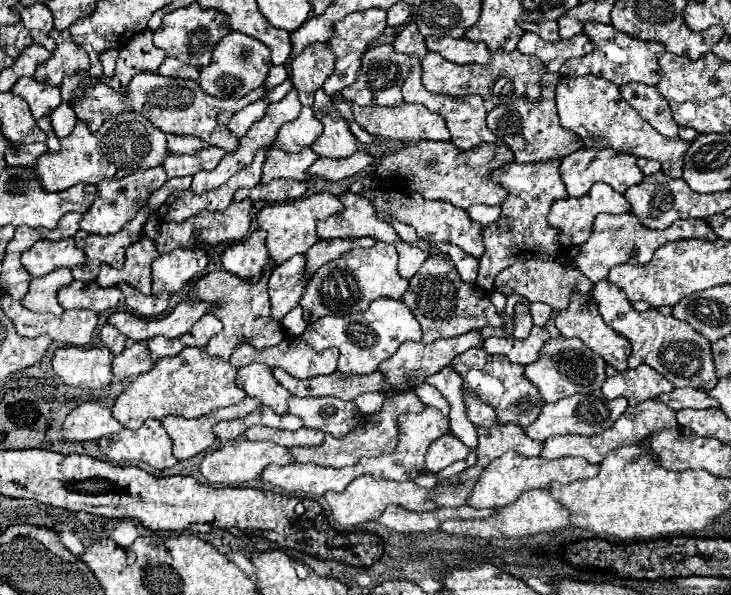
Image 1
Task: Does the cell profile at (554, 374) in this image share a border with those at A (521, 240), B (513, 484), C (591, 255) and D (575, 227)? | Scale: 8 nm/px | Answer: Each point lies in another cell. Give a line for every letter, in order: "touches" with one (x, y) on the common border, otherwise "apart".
A: apart
B: apart
C: apart
D: apart

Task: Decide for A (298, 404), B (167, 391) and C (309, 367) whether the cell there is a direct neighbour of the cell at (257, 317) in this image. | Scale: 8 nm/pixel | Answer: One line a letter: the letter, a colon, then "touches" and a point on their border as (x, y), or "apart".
A: apart
B: touches (215, 357)
C: touches (255, 348)

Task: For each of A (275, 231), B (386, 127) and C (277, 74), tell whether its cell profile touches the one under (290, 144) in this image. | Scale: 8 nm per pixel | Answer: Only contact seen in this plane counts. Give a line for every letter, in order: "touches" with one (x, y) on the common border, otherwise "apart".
A: apart
B: apart
C: apart

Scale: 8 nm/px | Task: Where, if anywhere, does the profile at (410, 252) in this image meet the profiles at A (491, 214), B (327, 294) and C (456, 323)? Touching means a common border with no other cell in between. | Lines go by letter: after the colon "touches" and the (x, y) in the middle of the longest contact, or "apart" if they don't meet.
A: apart
B: touches (396, 264)
C: touches (421, 249)

